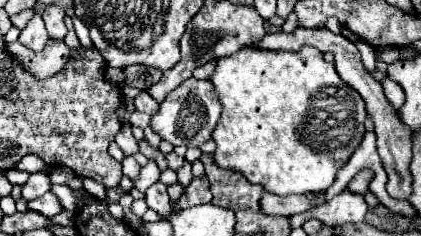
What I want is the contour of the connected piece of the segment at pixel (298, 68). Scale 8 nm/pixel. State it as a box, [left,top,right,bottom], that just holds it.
[210,46,368,196]

